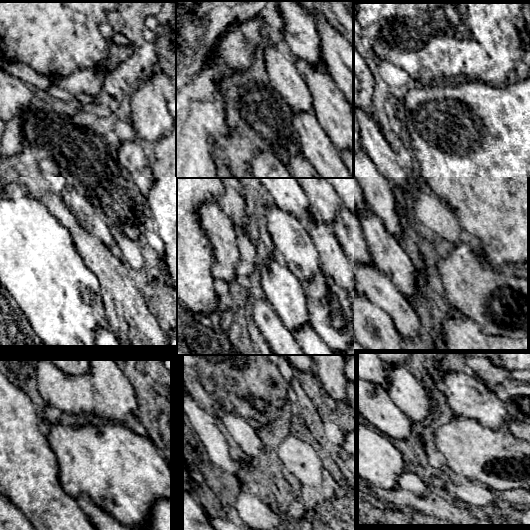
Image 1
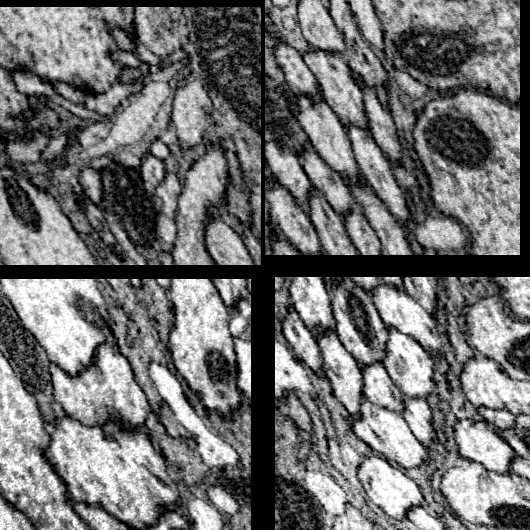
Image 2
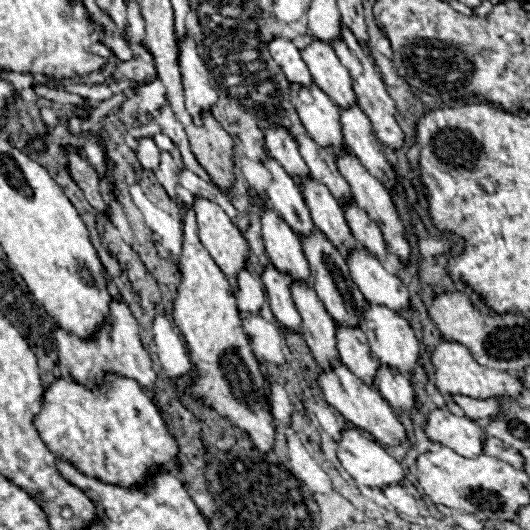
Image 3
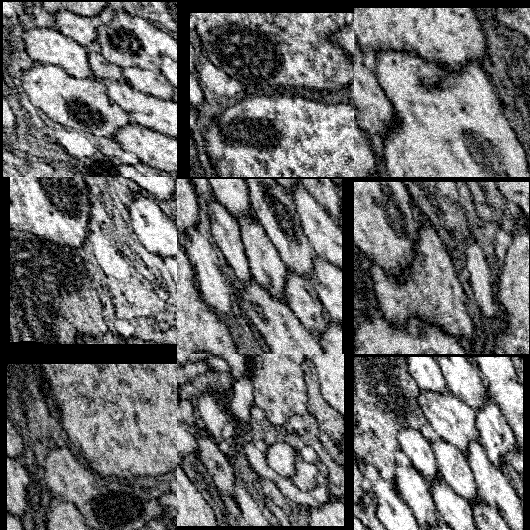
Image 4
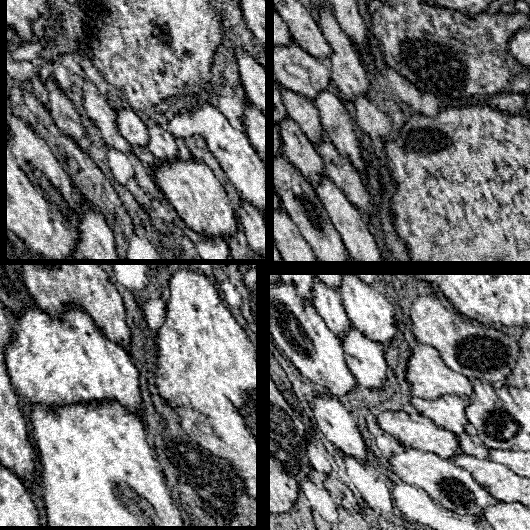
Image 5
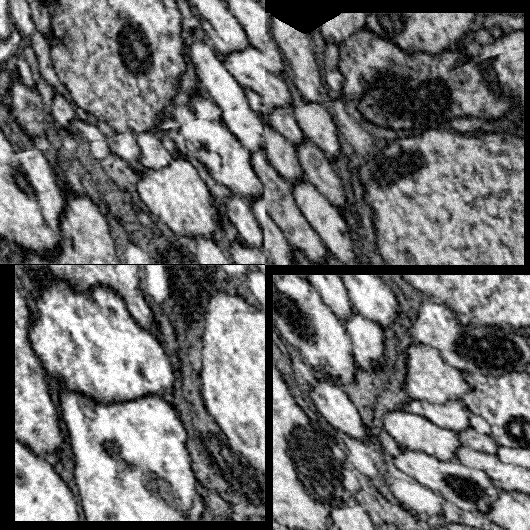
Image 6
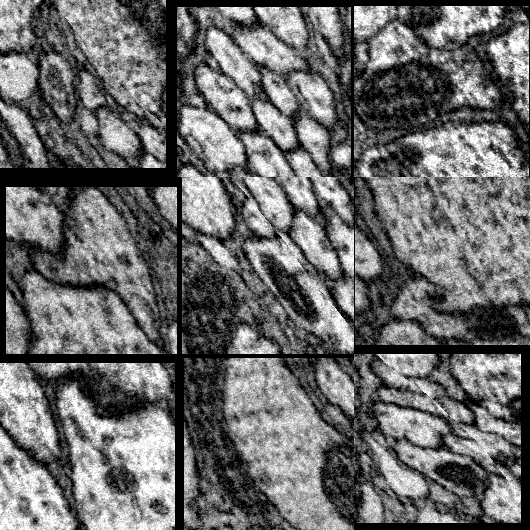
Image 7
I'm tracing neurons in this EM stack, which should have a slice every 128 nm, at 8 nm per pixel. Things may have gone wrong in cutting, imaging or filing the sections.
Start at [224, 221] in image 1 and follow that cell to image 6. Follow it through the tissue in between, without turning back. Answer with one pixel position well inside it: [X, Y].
[176, 194]

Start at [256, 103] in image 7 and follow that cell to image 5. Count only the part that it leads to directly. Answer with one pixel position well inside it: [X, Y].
[296, 147]

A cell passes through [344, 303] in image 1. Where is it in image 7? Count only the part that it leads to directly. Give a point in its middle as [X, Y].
[264, 159]

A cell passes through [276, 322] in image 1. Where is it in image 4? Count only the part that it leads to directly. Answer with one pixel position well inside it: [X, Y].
[224, 228]

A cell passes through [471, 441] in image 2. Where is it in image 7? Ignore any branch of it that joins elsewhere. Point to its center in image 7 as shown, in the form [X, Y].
[423, 430]

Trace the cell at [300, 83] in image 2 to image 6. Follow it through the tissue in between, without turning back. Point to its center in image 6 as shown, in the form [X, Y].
[224, 29]

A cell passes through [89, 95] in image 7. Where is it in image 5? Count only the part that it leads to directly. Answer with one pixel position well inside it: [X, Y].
[98, 108]

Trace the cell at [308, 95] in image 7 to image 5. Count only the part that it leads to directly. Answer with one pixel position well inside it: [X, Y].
[334, 119]

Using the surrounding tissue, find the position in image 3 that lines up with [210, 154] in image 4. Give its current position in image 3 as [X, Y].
[397, 169]

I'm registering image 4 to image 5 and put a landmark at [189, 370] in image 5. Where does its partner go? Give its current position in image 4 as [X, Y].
[522, 348]

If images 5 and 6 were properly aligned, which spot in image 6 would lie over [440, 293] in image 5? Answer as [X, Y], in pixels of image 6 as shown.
[457, 298]

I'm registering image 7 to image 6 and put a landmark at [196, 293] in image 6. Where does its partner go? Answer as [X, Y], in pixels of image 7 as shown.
[211, 316]

